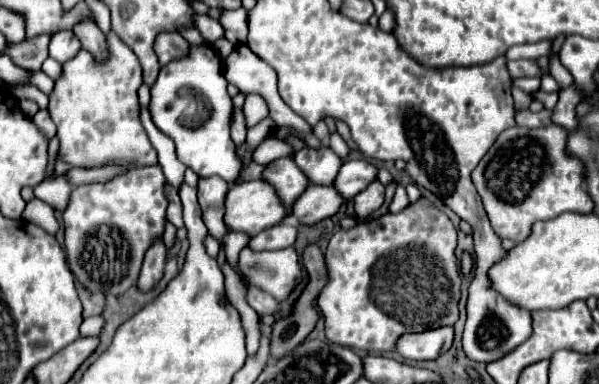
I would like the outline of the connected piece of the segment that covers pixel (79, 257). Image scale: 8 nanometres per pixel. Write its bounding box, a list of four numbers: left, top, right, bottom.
[62,165,168,295]

